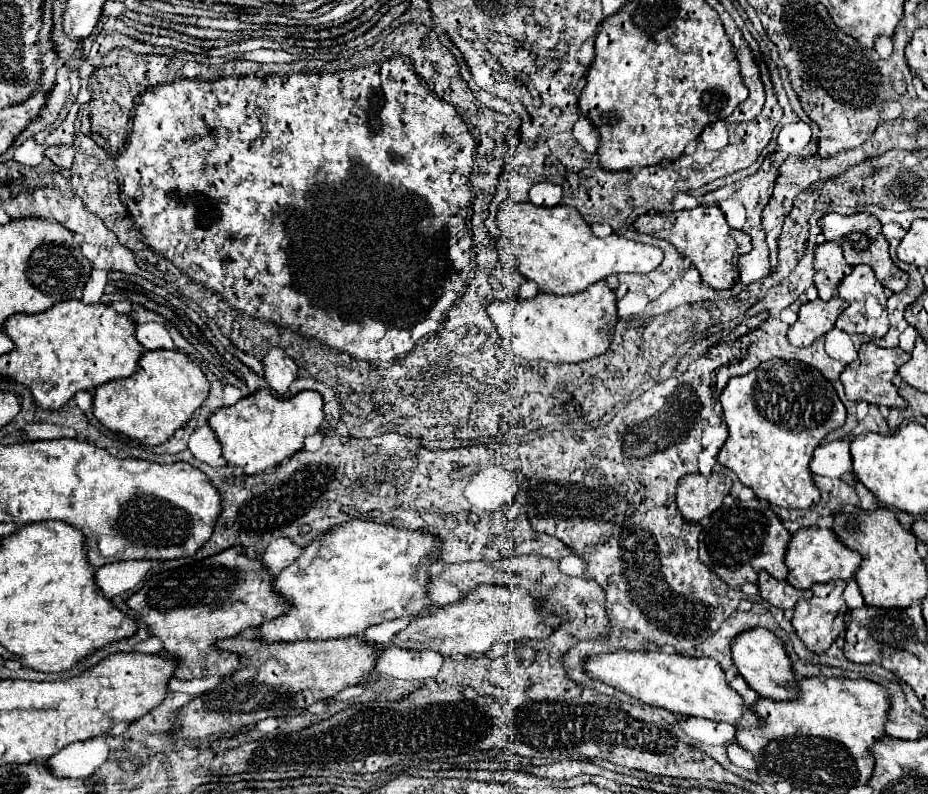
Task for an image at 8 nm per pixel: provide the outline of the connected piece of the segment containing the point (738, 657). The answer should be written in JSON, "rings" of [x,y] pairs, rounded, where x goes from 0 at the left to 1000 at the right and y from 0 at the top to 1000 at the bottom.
{"rings":[[[813,791],[800,796],[789,809],[789,829],[795,846],[802,851],[806,864],[821,879],[832,882],[858,882],[860,879],[860,851],[853,844],[853,834],[845,819],[845,809],[825,791]]]}

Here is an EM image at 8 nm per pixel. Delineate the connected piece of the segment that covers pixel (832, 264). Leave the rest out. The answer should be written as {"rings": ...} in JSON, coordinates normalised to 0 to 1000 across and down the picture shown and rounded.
{"rings":[[[888,305],[879,312],[877,320],[877,355],[886,378],[894,378],[907,355],[909,348],[918,343],[916,332],[912,332],[907,312],[899,305]]]}

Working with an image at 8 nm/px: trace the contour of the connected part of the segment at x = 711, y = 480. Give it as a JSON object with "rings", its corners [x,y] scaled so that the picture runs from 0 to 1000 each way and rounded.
{"rings":[[[741,597],[731,605],[728,635],[733,647],[741,657],[754,657],[778,637],[778,630],[787,622],[789,605],[782,597]]]}

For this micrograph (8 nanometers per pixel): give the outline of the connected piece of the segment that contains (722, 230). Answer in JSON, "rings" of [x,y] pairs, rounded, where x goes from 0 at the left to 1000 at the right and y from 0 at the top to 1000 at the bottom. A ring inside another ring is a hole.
{"rings":[[[750,259],[746,264],[731,264],[731,267],[709,267],[709,270],[692,270],[685,275],[683,287],[694,295],[703,295],[716,300],[728,310],[728,315],[744,325],[744,330],[752,338],[756,353],[769,363],[780,365],[789,363],[795,355],[795,325],[808,317],[808,297],[800,290],[787,287],[778,264],[774,259]]]}

